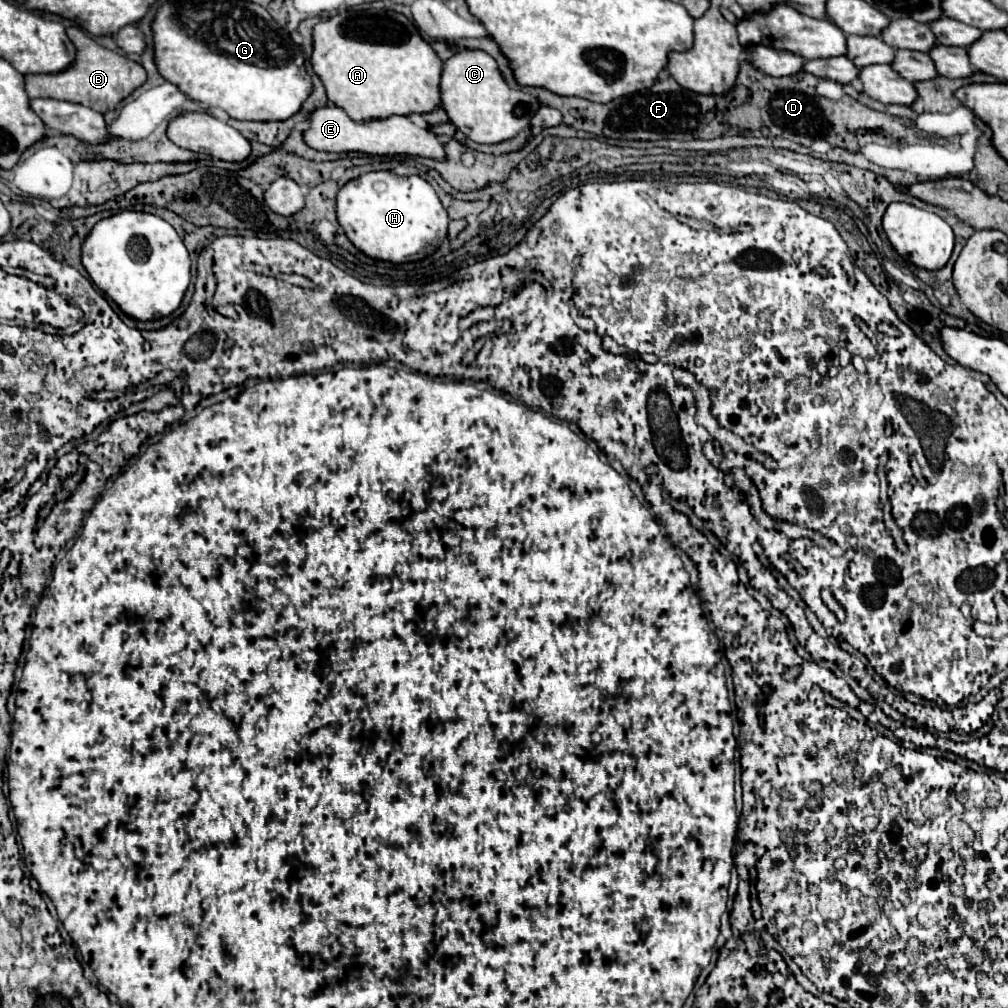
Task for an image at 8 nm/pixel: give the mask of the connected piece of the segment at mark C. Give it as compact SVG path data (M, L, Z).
M458 51L448 61L444 61L444 71L440 77L440 107L448 113L450 123L460 129L468 139L476 143L500 143L512 139L522 129L528 129L530 117L540 107L538 99L530 93L510 89L498 71L498 63L484 51Z

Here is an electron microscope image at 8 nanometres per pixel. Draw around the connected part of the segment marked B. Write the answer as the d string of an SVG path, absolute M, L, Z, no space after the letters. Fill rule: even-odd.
M66 27L66 35L72 41L72 45L76 47L76 57L74 57L72 65L58 73L26 75L24 89L28 91L30 99L52 97L52 99L80 103L98 113L106 113L106 111L112 111L120 99L130 95L138 85L142 85L146 81L146 71L142 69L142 65L138 65L136 61L132 61L124 55L108 51L106 47L100 47L82 29Z

